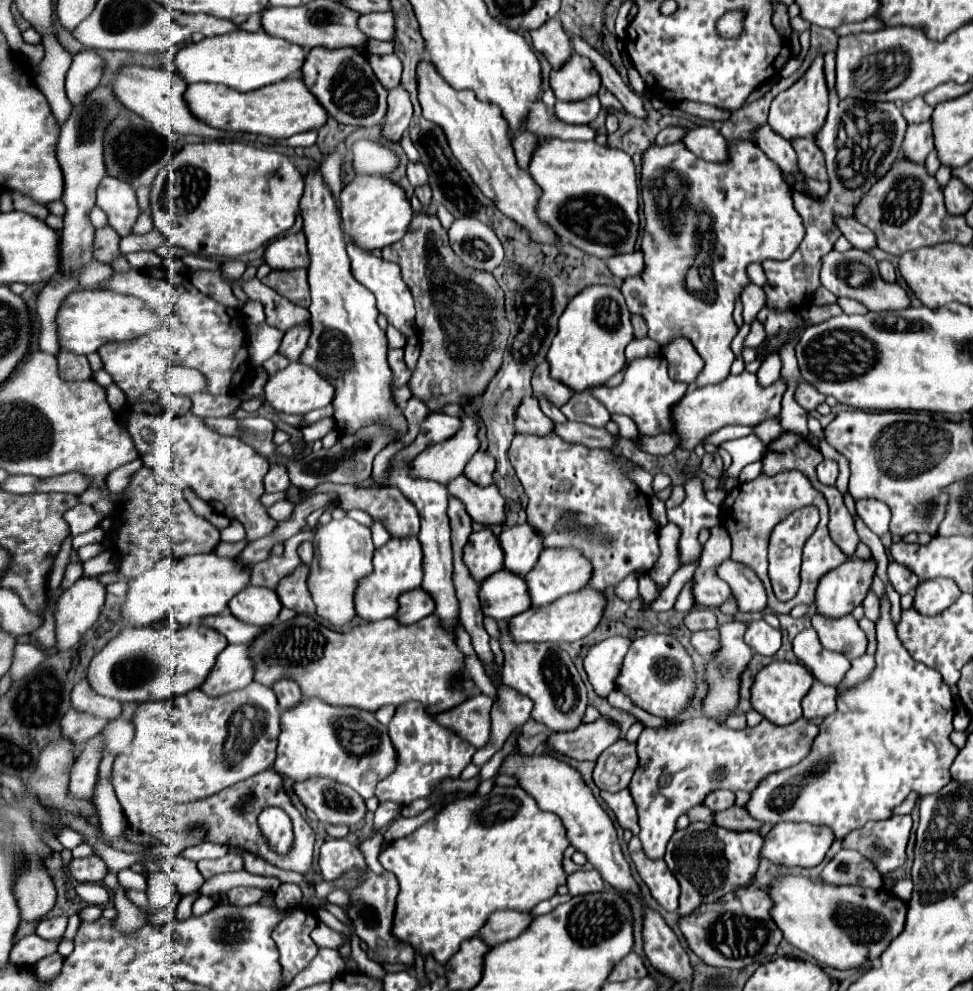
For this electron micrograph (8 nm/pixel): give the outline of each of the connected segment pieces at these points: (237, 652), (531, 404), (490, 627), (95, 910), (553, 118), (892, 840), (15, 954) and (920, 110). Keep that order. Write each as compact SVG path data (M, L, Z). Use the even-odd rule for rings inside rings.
M228 644L224 652L218 656L216 666L208 674L200 690L204 690L208 696L218 696L248 686L254 680L256 672L248 652L248 644Z
M526 394L520 402L520 406L516 408L516 416L514 416L514 428L526 434L536 434L536 436L544 436L552 432L554 422L550 418L546 418L538 406L538 400L532 394Z
M484 616L484 628L490 634L490 646L492 646L492 652L496 654L496 662L498 662L498 666L502 666L504 656L502 656L502 650L500 650L500 644L498 644L498 622L494 618Z
M89 905L79 912L81 922L93 922L102 915L103 908L98 905Z
M538 98L528 108L526 130L536 136L556 136L564 140L594 140L596 130L590 124L566 124Z
M892 816L884 822L868 822L864 828L848 834L842 848L856 850L876 862L882 876L888 876L906 862L906 844L910 838L912 818Z
M30 934L30 936L26 936L26 938L22 938L20 942L14 944L12 954L10 954L10 960L16 966L32 968L40 958L56 952L56 946L58 946L58 942L40 940L36 934Z
M920 96L920 98L914 98L914 100L910 100L910 102L904 102L904 108L902 108L902 116L906 118L906 122L924 122L924 120L928 120L930 116L932 116L932 106L928 106L926 102L924 102L924 98Z

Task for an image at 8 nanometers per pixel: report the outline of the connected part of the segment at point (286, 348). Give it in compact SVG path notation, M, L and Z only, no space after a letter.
M310 324L292 326L290 330L286 330L278 352L288 356L290 360L298 360L298 356L302 354L302 350L304 350L304 346L308 342L308 336L310 336Z

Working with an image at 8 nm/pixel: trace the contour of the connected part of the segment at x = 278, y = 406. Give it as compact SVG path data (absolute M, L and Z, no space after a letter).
M290 362L288 368L278 370L274 376L268 378L268 382L264 386L264 398L276 412L304 416L306 412L328 406L334 398L334 388L316 370L310 370L308 366L304 366L300 362Z

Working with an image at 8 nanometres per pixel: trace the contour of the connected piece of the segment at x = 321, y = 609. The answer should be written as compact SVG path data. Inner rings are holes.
M352 518L342 520L330 520L328 524L320 526L314 536L314 560L310 564L308 572L308 590L316 604L316 614L330 622L334 628L346 626L354 616L354 592L358 588L358 582L372 574L372 556L374 556L374 544L370 528L358 524Z

